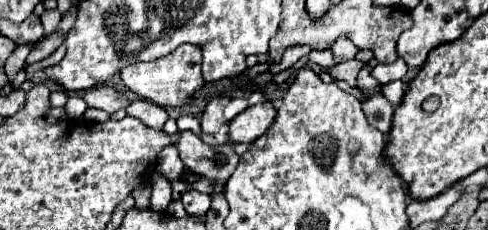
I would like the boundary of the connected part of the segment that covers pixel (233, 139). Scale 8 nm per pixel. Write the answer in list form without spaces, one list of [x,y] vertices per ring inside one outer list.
[[[270,101],[258,103],[238,113],[230,121],[230,131],[228,131],[230,143],[254,143],[260,135],[268,131],[268,127],[274,121],[274,115],[276,115],[276,109],[272,107]]]

